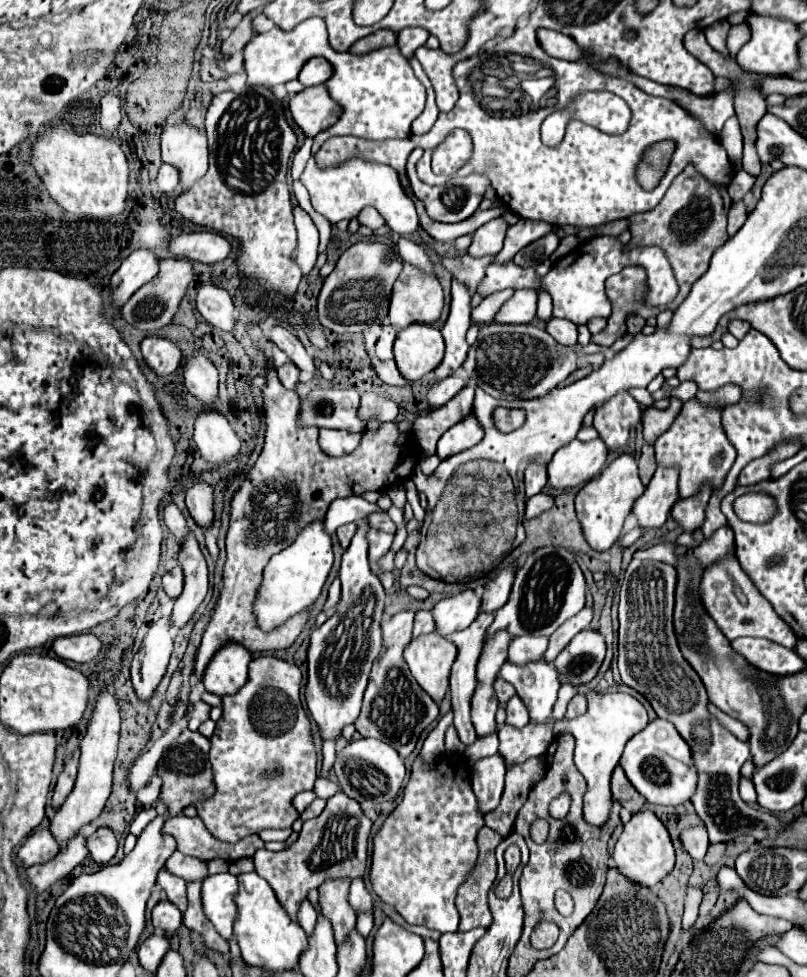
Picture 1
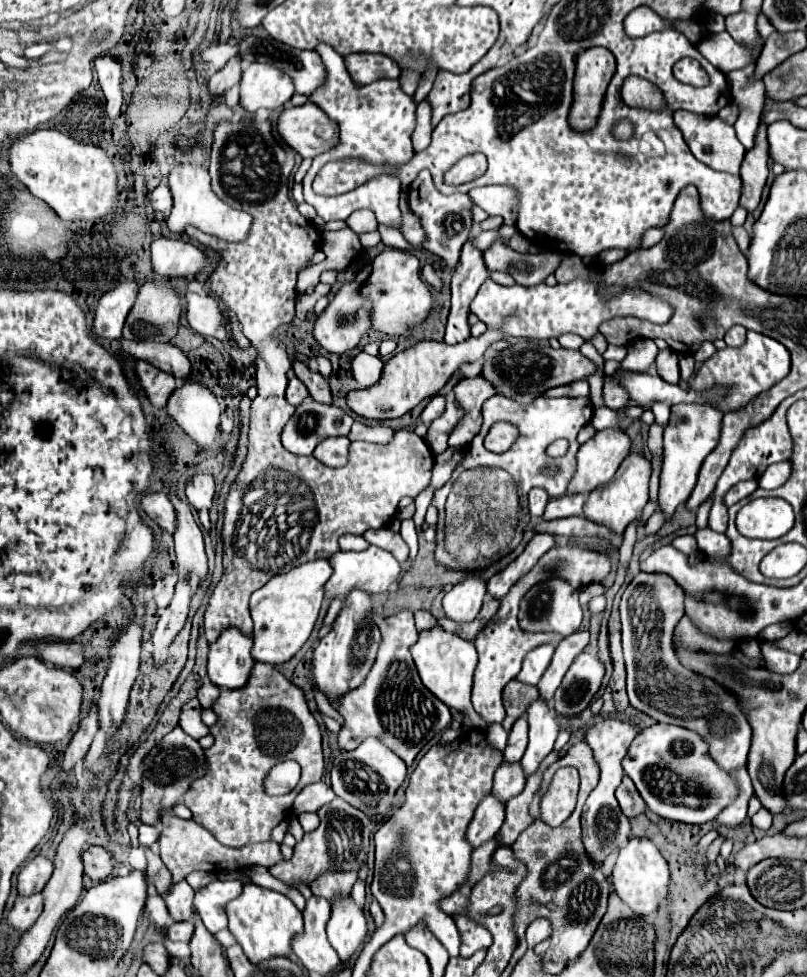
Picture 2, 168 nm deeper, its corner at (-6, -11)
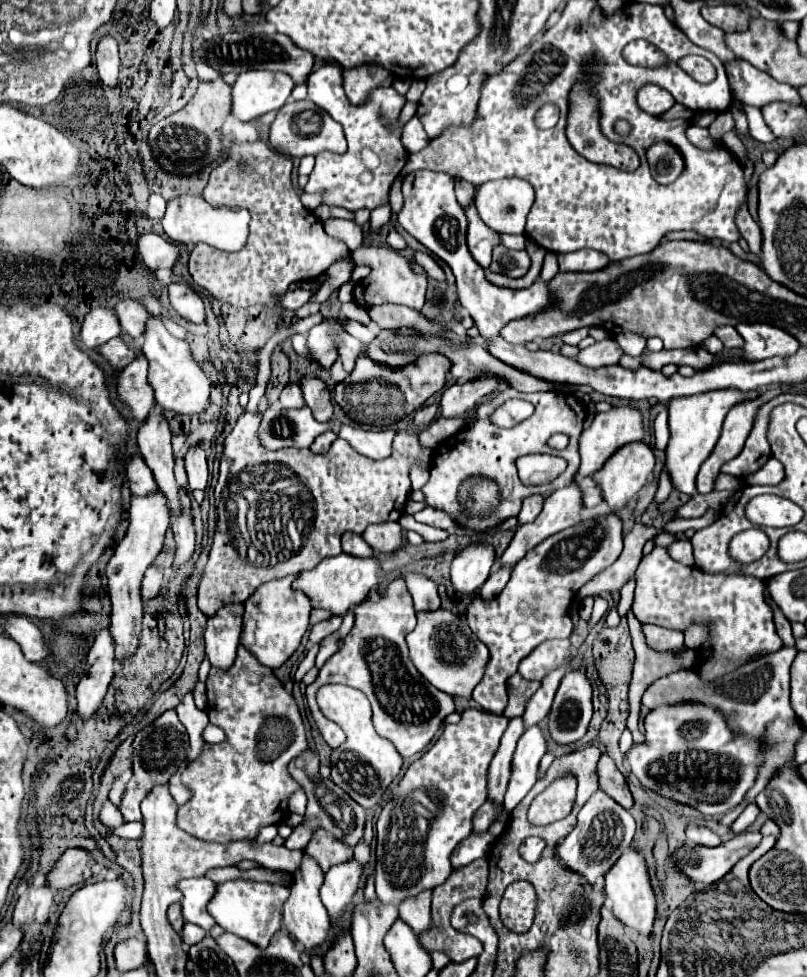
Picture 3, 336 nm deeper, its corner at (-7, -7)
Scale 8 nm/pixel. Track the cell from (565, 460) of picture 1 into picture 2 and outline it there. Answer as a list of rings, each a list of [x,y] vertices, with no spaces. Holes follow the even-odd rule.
[[[599,431],[577,451],[577,469],[569,481],[569,493],[587,495],[609,483],[621,461],[629,455],[631,441],[623,431]]]

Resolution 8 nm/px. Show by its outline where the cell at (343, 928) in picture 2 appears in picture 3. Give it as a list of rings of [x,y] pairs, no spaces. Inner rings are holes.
[[[352,857],[346,863],[334,865],[326,871],[324,883],[320,887],[320,897],[324,907],[328,909],[328,915],[332,921],[338,921],[342,917],[344,909],[352,905],[352,897],[356,893],[358,881],[362,875],[362,865]]]

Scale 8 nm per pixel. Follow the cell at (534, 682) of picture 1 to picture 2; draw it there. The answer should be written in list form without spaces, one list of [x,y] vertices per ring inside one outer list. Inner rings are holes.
[[[537,697],[527,709],[527,721],[529,721],[529,745],[521,759],[525,775],[531,775],[537,771],[543,757],[547,757],[553,751],[553,743],[559,733],[559,715],[553,711],[551,703]]]

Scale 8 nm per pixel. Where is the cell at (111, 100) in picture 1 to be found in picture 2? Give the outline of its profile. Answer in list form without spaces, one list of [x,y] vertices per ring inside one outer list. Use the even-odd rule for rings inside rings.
[[[105,55],[95,61],[95,69],[99,75],[99,85],[101,85],[105,99],[107,99],[107,115],[111,119],[117,119],[121,115],[121,105],[123,105],[121,67],[111,55]]]

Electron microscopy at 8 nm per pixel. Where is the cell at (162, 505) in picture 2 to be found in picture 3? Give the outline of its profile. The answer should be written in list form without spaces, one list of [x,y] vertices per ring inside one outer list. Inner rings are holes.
[[[138,453],[132,455],[130,459],[124,459],[124,469],[130,483],[130,491],[134,495],[148,495],[158,489],[152,471],[146,467],[144,459]]]

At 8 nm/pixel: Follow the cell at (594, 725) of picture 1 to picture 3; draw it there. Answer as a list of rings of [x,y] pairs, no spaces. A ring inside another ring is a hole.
[[[598,789],[588,799],[588,803],[580,809],[576,829],[558,843],[556,855],[568,871],[576,871],[590,885],[594,885],[596,879],[606,875],[610,871],[610,867],[620,859],[624,849],[632,843],[634,829],[636,829],[636,825],[634,825],[632,815],[624,807],[620,807],[612,797],[608,797],[606,793],[602,793]]]

